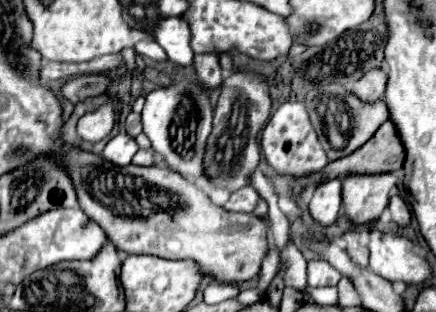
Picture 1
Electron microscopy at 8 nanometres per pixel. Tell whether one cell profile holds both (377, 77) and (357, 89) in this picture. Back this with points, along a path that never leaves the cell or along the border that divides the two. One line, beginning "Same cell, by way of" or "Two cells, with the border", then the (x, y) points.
Same cell, by way of (369, 88)

